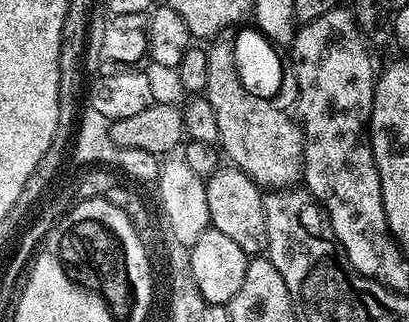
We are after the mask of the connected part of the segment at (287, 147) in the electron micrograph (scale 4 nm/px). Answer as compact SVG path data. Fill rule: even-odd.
M225 32L209 46L209 78L204 96L214 108L219 146L227 160L243 170L261 188L281 191L295 186L303 176L303 126L269 99L254 97L244 89L234 57L233 32Z

